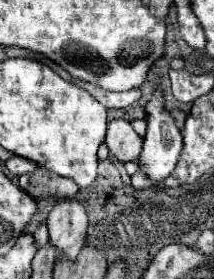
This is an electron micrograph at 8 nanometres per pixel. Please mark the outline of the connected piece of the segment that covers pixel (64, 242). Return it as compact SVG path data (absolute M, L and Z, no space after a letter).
M76 201L58 203L48 215L48 241L52 247L74 261L85 243L88 216Z

